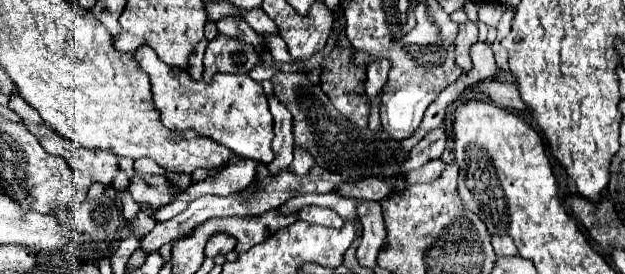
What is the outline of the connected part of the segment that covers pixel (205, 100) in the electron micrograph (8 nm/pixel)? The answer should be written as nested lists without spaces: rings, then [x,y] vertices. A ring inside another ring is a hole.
[[[140,46],[134,52],[134,60],[148,74],[156,108],[160,110],[162,122],[170,130],[192,128],[198,134],[234,150],[234,154],[240,158],[252,158],[264,164],[274,158],[270,148],[274,140],[274,120],[268,110],[262,84],[240,74],[216,74],[210,82],[194,80],[186,70],[174,70],[172,66],[166,66],[158,54],[150,50],[150,46]]]

